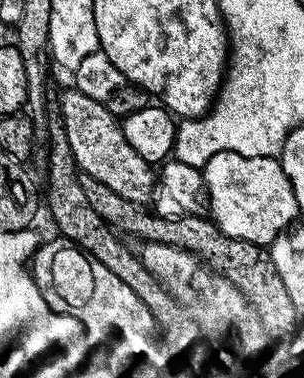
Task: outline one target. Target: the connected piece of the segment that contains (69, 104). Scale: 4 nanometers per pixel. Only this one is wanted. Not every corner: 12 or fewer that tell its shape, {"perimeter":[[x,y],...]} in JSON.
{"perimeter":[[67,88],[58,110],[79,171],[149,203],[155,171],[106,104]]}

